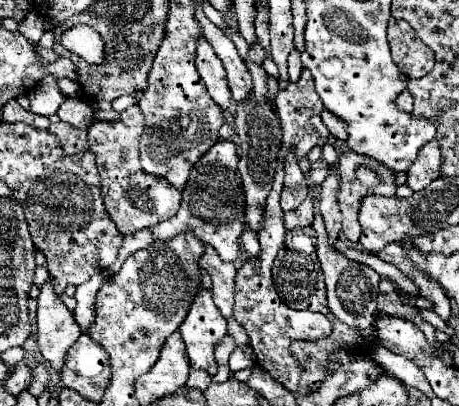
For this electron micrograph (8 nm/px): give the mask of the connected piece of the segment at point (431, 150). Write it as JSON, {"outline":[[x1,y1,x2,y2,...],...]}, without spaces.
{"outline":[[432,140,426,144,426,148,420,148,414,164,406,170,406,186,410,186,412,190,426,188,432,180,438,178,440,162,442,162,442,154,438,142]]}

